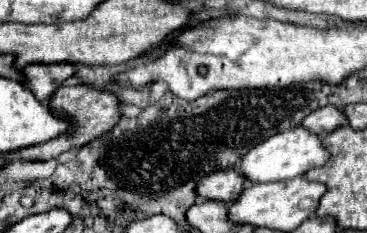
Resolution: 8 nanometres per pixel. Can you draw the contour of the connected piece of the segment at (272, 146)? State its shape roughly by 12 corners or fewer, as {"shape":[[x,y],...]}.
{"shape":[[304,126],[270,136],[240,164],[248,182],[324,166],[330,152]]}

